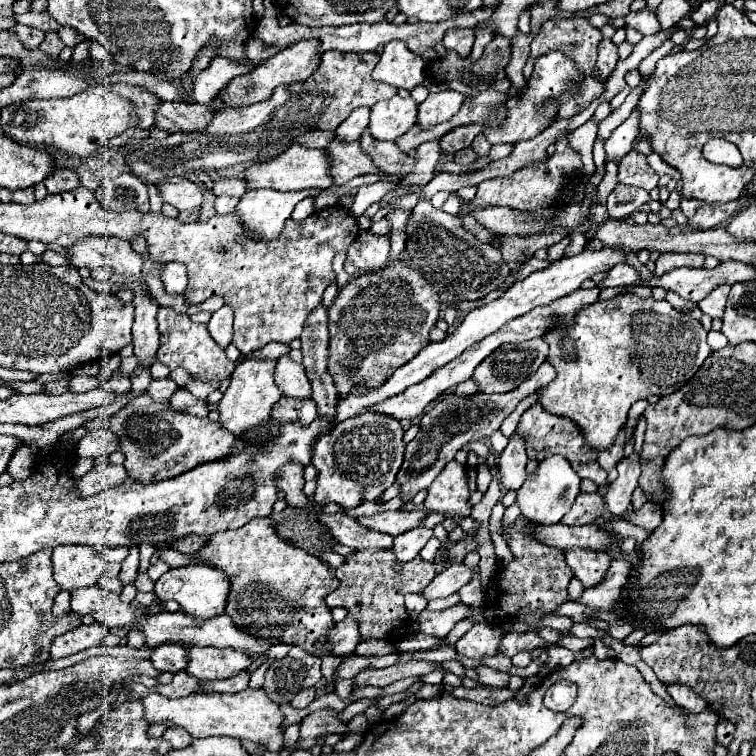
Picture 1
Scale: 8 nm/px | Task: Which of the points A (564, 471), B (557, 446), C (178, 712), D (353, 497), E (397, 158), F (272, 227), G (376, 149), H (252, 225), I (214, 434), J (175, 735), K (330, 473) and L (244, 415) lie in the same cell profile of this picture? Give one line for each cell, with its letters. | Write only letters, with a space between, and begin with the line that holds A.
A
B
C
D K
E G
F H
I
J
L

